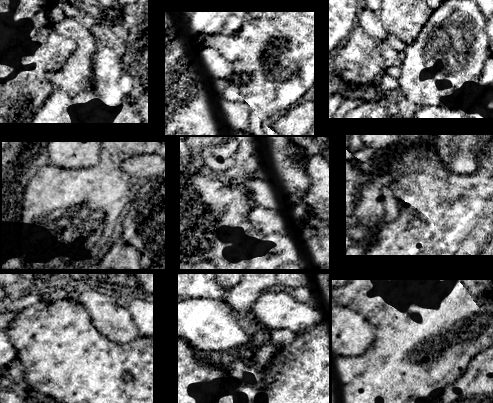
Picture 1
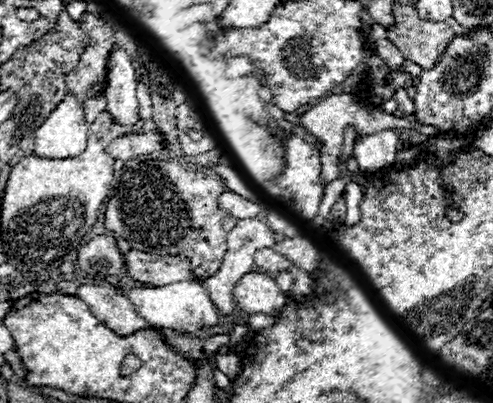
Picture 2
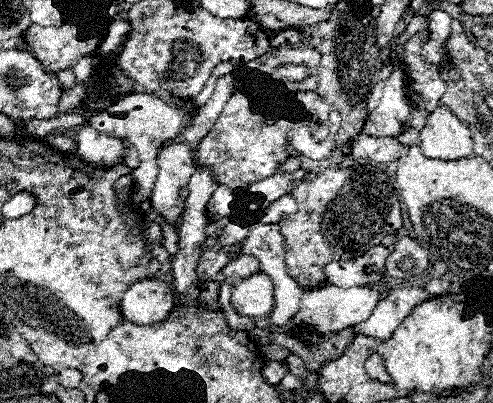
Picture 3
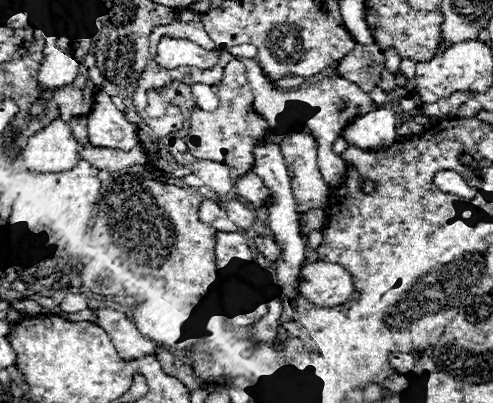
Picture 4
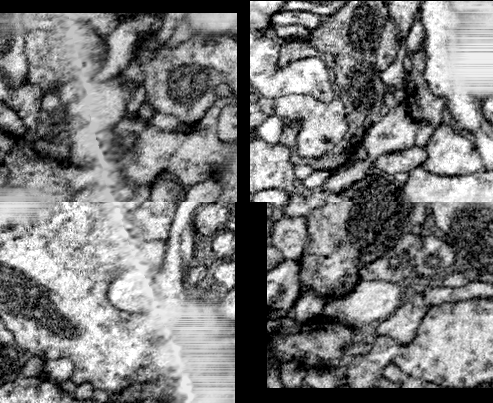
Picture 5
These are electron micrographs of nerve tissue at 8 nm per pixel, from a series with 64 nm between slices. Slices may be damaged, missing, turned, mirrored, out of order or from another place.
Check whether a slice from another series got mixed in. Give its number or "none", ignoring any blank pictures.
none

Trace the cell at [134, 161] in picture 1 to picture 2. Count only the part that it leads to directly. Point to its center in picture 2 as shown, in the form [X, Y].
[127, 147]

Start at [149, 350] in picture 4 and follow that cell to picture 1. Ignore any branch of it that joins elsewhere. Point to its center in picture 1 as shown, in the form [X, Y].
[114, 322]

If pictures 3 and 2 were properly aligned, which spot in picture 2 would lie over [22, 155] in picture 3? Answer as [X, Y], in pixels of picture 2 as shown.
[450, 160]

